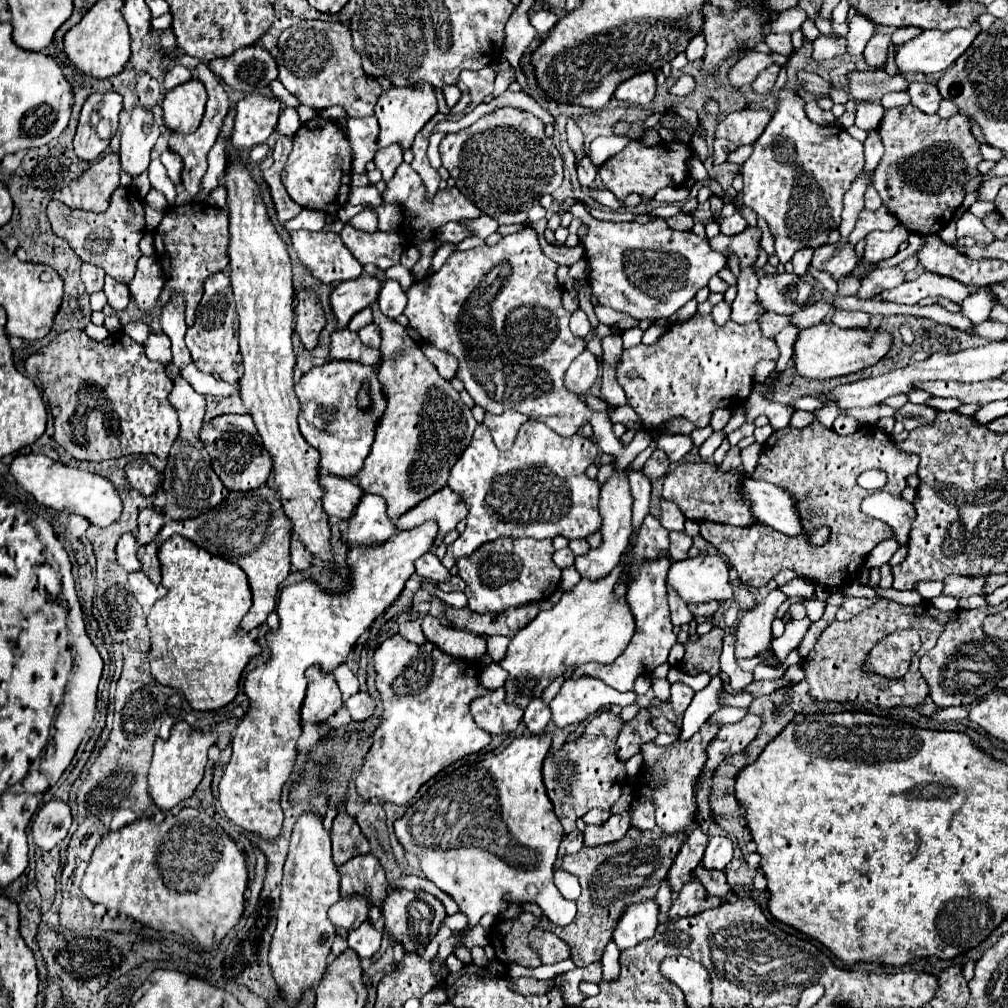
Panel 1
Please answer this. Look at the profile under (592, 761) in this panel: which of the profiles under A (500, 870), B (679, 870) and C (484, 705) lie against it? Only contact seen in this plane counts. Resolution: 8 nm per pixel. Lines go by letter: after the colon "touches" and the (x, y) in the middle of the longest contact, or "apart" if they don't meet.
A: touches (548, 796)
B: apart
C: apart

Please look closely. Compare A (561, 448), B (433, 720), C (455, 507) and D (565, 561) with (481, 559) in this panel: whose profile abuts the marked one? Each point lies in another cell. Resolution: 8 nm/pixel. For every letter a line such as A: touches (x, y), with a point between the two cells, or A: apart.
A: touches (498, 538)
B: apart
C: apart
D: touches (554, 562)

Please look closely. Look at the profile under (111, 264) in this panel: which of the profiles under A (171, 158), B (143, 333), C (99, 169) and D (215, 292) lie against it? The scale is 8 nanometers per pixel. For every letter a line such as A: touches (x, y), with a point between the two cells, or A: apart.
A: apart
B: apart
C: touches (85, 209)
D: apart

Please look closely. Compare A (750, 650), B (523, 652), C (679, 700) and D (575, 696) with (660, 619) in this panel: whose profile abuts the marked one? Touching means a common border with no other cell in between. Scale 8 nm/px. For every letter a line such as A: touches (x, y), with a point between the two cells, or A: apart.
A: apart
B: touches (627, 643)
C: apart
D: touches (602, 681)

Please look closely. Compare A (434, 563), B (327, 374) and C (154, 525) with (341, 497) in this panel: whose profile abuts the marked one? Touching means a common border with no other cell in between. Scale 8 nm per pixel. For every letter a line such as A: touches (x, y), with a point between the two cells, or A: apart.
A: apart
B: touches (341, 476)
C: apart

